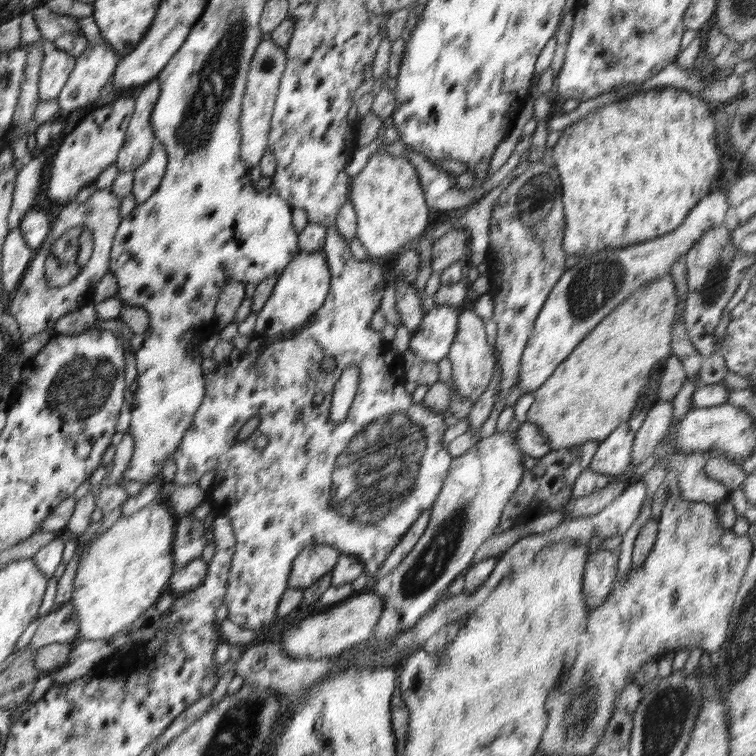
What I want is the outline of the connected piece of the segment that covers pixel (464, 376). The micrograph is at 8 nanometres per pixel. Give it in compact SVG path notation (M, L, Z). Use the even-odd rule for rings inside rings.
M466 310L459 314L458 328L455 339L451 344L448 360L452 364L452 388L462 397L475 403L487 389L497 366L494 358L495 349L488 344L484 322L474 311Z

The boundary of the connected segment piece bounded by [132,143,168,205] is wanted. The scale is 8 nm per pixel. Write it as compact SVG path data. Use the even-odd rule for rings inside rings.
M157 143L148 158L133 170L132 194L136 204L142 204L158 188L167 167L167 152L162 144Z

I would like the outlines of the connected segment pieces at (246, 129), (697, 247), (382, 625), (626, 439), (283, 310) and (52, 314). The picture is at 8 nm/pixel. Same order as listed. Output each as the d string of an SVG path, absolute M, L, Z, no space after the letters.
M264 40L254 53L246 81L240 114L241 143L240 156L252 169L268 149L268 137L271 129L272 110L279 91L279 84L285 71L287 56L278 44Z
M724 225L709 228L688 250L686 258L688 286L683 319L688 340L703 356L709 357L716 348L714 328L720 322L722 311L728 301L734 298L737 286L742 282L750 266L755 263L755 256L738 256L731 243L731 230Z
M513 420L507 430L495 432L487 438L480 439L462 456L453 459L450 471L444 480L442 489L436 501L431 506L432 516L426 530L421 534L413 549L401 560L401 563L384 578L376 582L374 592L384 601L383 611L373 632L373 638L380 641L390 640L393 636L407 631L420 618L430 613L443 598L446 588L456 576L465 574L472 565L472 559L481 544L494 535L494 529L500 525L500 518L506 503L511 500L512 494L520 487L522 481L522 455L516 444L515 432L519 422Z
M628 421L619 424L599 443L589 470L610 475L614 479L624 478L630 467L630 452L634 439L635 432L630 430Z
M301 252L294 257L288 263L288 266L278 275L271 295L257 315L256 325L253 331L257 343L267 347L268 344L274 344L277 340L292 338L301 330L306 329L311 323L313 316L320 310L320 307L326 300L329 293L330 281L331 274L327 258L324 256L323 252Z
M111 188L108 189L97 189L97 191L92 194L88 200L84 202L80 202L78 204L74 202L67 202L65 203L65 207L61 210L60 214L57 217L57 220L52 224L50 232L48 236L45 238L44 242L41 243L39 248L36 250L37 254L32 258L32 261L28 265L28 268L25 270L23 274L23 279L19 282L17 288L12 292L10 297L10 302L8 304L8 308L6 312L12 314L18 322L19 334L21 342L26 342L29 338L32 338L35 334L42 332L45 328L50 328L54 326L54 323L65 314L80 310L83 306L93 304L93 294L94 289L98 282L101 281L101 278L107 273L109 270L109 263L111 258L112 252L112 245L115 239L115 234L118 228L118 225L121 221L121 210L120 210L120 197L114 196L111 193Z

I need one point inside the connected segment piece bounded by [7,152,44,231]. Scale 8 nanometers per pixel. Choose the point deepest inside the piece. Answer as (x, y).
(27, 183)

